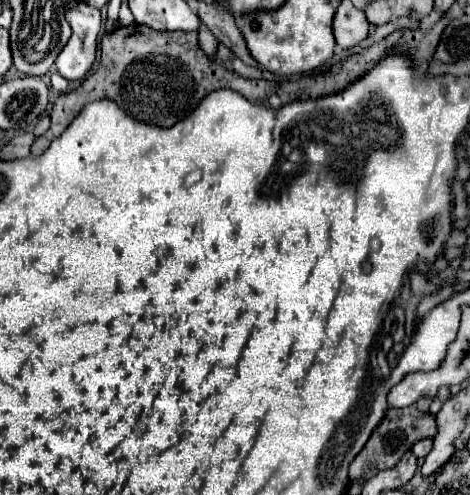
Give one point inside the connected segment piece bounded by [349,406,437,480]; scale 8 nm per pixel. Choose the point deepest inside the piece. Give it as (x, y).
(400, 428)

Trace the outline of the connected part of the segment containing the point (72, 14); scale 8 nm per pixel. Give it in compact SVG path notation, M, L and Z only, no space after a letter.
M71 2L65 6L65 18L73 30L69 42L57 56L55 64L63 78L75 82L83 80L95 62L97 34L101 28L101 12L85 2Z

